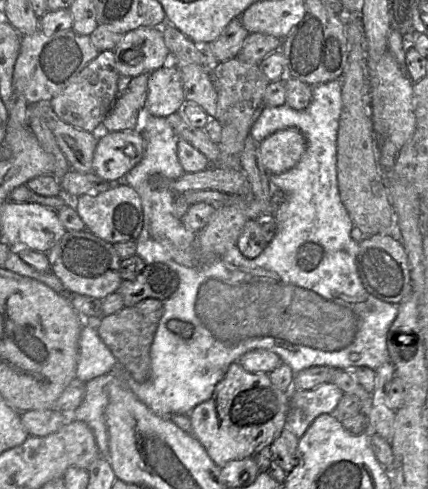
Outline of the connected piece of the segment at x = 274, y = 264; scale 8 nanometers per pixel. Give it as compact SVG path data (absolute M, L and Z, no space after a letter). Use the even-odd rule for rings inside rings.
M342 78L332 80L330 82L317 84L312 86L312 99L310 105L304 110L296 110L290 107L287 103L280 106L265 106L261 112L258 119L252 126L251 137L258 143L263 141L272 133L287 129L287 128L297 128L299 129L306 138L306 150L302 155L299 162L288 171L285 171L280 174L269 174L269 179L271 184L276 190L276 199L277 199L277 209L274 214L274 219L277 223L277 230L274 238L268 242L266 248L262 251L260 255L256 258L247 258L239 250L238 246L235 245L229 250L227 250L221 257L217 258L212 262L201 261L199 257L196 256L194 249L194 242L196 239L197 232L194 232L188 229L183 221L174 215L174 201L177 197L177 194L169 188L152 188L150 186L150 178L155 174L161 174L162 176L168 178L169 180L176 180L181 177L185 171L178 158L178 142L180 137L174 131L173 127L169 123L167 117L155 116L147 114L144 116L141 124L141 133L145 139L145 152L138 164L136 164L129 172L125 175L124 181L136 190L139 194L142 206L143 206L143 228L136 239L137 249L136 254L138 254L146 263L146 265L151 265L153 263L165 263L175 270L179 277L179 284L176 291L163 302L164 312L159 320L157 329L154 334L154 338L150 347L150 359L151 359L151 375L149 379L144 383L136 382L128 373L121 370L120 367L110 373L100 375L89 382L86 382L85 396L82 403L79 407L71 413L73 419L83 421L86 423L92 430L96 444L98 446L100 455L108 459L109 461L109 447L108 447L108 437L107 437L107 427L105 422L105 410L109 402L108 398L108 384L114 378L123 379L124 384L132 390L135 396L144 403L153 413L160 416L168 416L174 414L189 414L195 406L208 400L214 390L216 385L222 378L225 376L228 371L229 366L236 361L239 361L241 356L245 353L256 350L256 349L266 349L272 352L275 352L280 356L283 362L287 363L294 373L297 373L303 369L312 367L312 366L333 366L335 368L341 369L355 369L359 366L370 366L373 369L378 369L381 365L390 361L389 351L387 349L387 333L388 330L395 320L399 304L392 304L378 299L377 297L370 294L365 287L363 286L360 277L358 275L356 258L359 250L359 240L357 237L357 231L355 230L353 221L342 203L339 188L338 188L338 179L337 179L337 137L339 130L340 115L342 111ZM177 319L181 321L188 322L193 326L193 334L190 338L182 338L167 328L167 323L170 320Z

